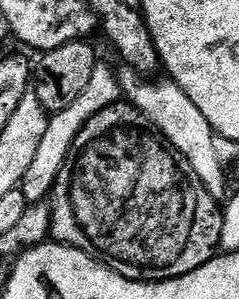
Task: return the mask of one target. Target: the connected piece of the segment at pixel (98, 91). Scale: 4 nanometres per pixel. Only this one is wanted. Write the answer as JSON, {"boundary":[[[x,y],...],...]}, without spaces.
{"boundary":[[[103,66],[96,67],[93,78],[89,78],[89,86],[64,112],[54,113],[47,121],[45,138],[41,138],[41,144],[37,146],[37,158],[33,166],[23,175],[21,193],[23,192],[24,201],[41,202],[44,201],[55,187],[55,179],[59,176],[59,171],[63,169],[63,164],[67,161],[69,150],[75,141],[75,135],[81,131],[93,117],[102,112],[104,108],[112,107],[116,103],[117,78],[111,74],[110,70]]]}

